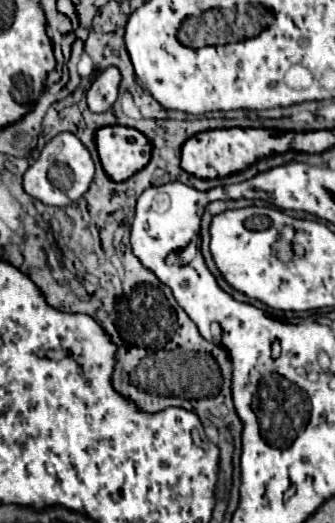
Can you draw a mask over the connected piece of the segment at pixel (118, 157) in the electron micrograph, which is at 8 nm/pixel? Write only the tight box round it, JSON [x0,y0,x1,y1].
[97,126,153,182]

